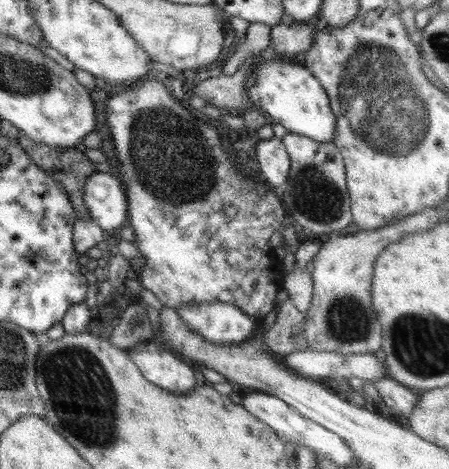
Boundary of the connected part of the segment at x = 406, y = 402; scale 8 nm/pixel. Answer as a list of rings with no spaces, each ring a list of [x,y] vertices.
[[[390,376],[382,380],[374,380],[374,386],[382,398],[382,404],[385,410],[391,414],[406,416],[416,404],[416,394],[412,388],[400,384]]]

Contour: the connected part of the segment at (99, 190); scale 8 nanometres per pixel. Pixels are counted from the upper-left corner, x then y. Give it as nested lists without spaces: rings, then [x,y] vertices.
[[[93,173],[84,189],[84,205],[89,216],[105,231],[113,233],[128,224],[128,202],[118,175]]]

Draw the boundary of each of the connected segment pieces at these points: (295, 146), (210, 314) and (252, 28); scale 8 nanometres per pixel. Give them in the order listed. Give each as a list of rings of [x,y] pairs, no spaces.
[[[287,133],[281,142],[292,161],[284,188],[286,219],[307,233],[335,234],[353,223],[351,200],[345,182],[345,165],[335,144],[322,143],[303,134]]]
[[[200,302],[177,309],[182,322],[204,339],[216,344],[241,343],[252,338],[260,324],[236,305]]]
[[[264,22],[250,23],[245,41],[237,45],[236,51],[230,58],[223,61],[222,73],[228,76],[236,73],[248,55],[256,55],[268,48],[271,30],[272,27]]]

